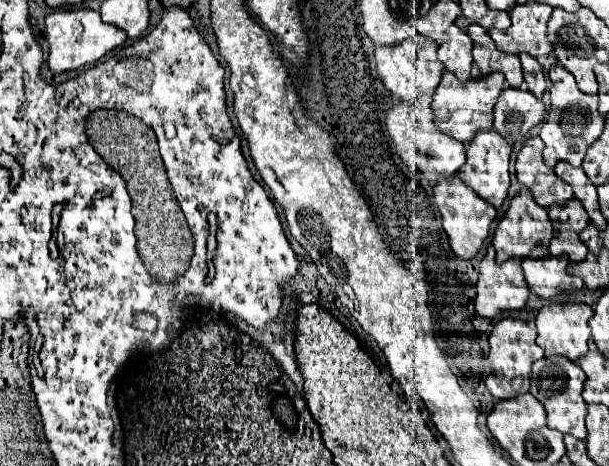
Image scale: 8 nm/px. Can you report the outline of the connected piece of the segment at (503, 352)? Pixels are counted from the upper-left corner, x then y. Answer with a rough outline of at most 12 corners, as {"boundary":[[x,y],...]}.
{"boundary":[[503,318],[489,334],[485,384],[497,400],[529,390],[537,332]]}

